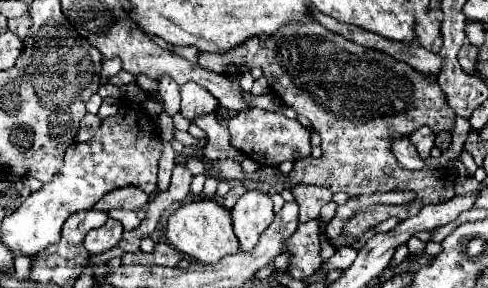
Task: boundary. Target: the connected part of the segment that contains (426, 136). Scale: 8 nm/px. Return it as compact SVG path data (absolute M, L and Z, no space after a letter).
M428 126L412 132L410 142L416 146L416 150L418 150L418 154L420 154L422 160L426 160L426 158L430 156L430 150L432 150L432 146L434 146L434 138L436 138L436 136L434 136L434 132L432 132Z

